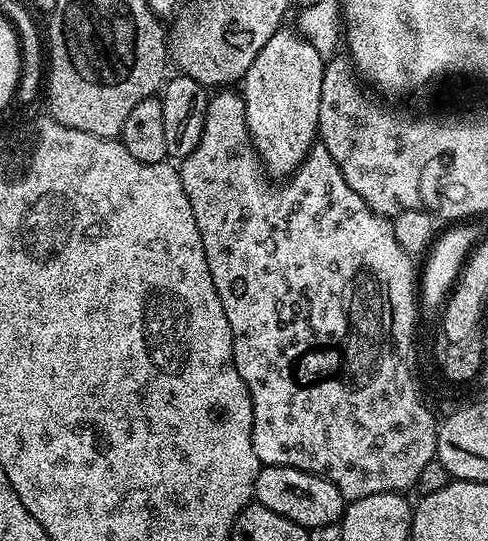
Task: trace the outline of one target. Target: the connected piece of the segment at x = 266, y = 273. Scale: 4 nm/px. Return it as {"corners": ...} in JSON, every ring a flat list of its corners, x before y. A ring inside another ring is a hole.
{"corners":[[218,89,210,95,208,113,204,117,204,133,200,137,200,143,196,145,196,149,192,149,192,153,188,153,188,157,181,160,180,174,184,185,184,193,188,193,188,205,192,205,192,217,196,217,196,229,200,229,200,241,204,241,204,257,208,261,208,273,212,273,212,285,216,289,216,297,220,297,220,305,224,305,224,317,228,317,228,325,232,329,234,364,250,391,252,417,254,418,252,421,252,449,256,449,256,457,259,464,267,467,291,467,292,469,307,471,313,475,323,475,328,481,332,481,332,485,336,485,336,489,340,489,343,500,346,501,359,499,360,497,372,497,372,493,409,492,409,487,411,490,417,484,424,465,428,465,428,452,436,450,437,427,428,423,426,411,420,410,418,400,413,398,410,392,410,378,408,378,408,361,406,358,408,357,409,344,410,284,416,281,416,269,414,273,415,260,408,253,404,253,404,249,400,249,400,241,396,241,393,222,387,216,377,215,372,209,368,209,364,197,360,197,360,193,356,193,356,189,350,188,348,181,344,181,344,173,340,173,340,165,336,165,336,161,332,161,332,153,328,153,328,149,324,149,320,145,311,147,302,164,294,170,294,174,285,181,279,182,282,183,279,187,273,187,270,184,273,183,271,176,267,175,265,167,262,166,262,160,258,158,258,154,254,151,254,144,250,141,250,130,246,124,244,101,241,94,234,89]]}

